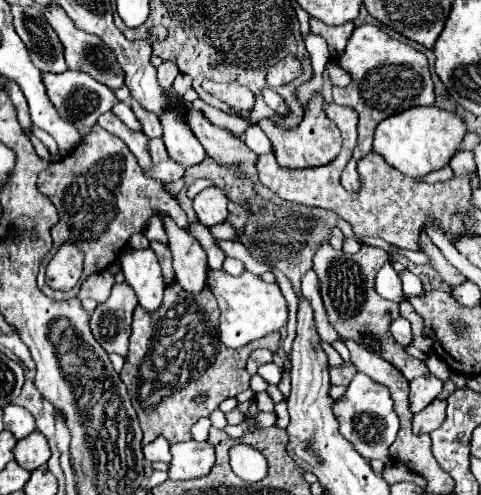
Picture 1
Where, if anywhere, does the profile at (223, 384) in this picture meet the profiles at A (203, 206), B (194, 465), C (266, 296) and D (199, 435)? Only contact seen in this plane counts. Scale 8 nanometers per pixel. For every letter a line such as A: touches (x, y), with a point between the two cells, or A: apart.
A: apart
B: touches (181, 442)
C: touches (219, 328)
D: touches (194, 423)

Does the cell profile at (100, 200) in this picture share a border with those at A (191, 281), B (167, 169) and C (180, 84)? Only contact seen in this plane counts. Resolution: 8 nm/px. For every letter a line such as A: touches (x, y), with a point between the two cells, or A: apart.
A: touches (172, 220)
B: touches (151, 178)
C: apart

